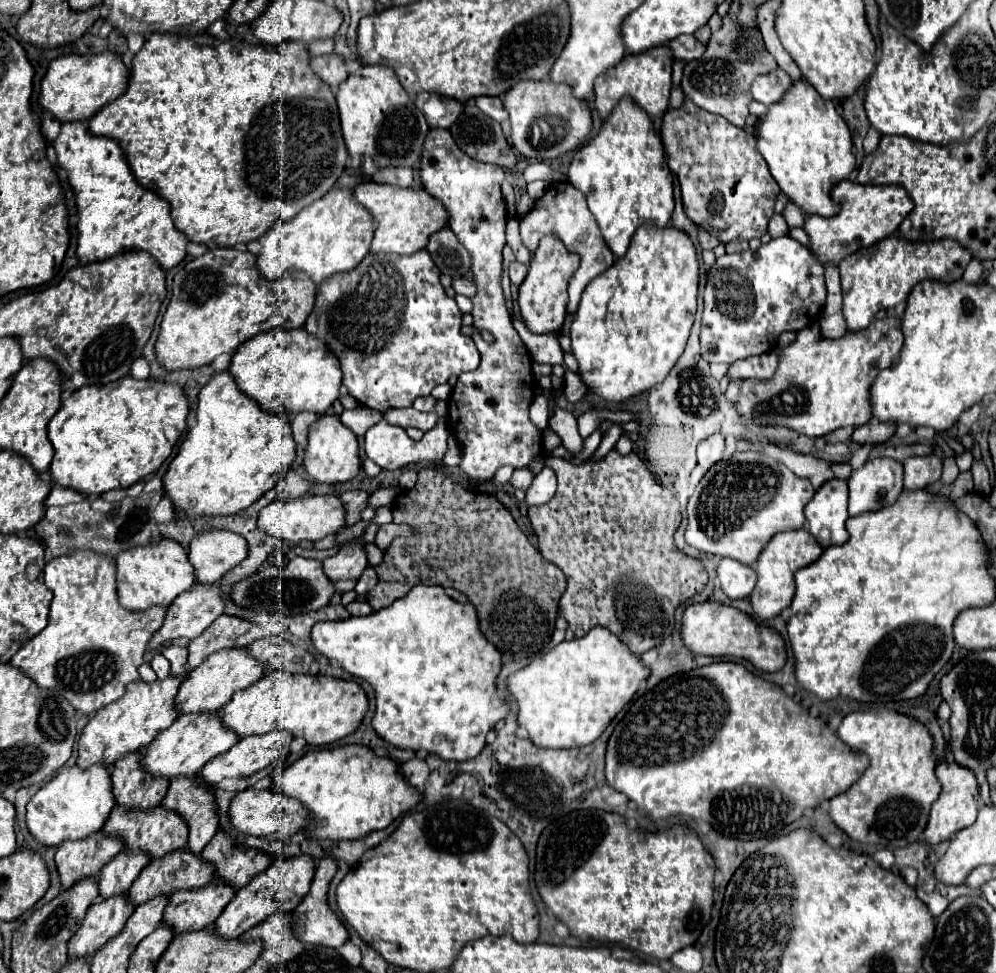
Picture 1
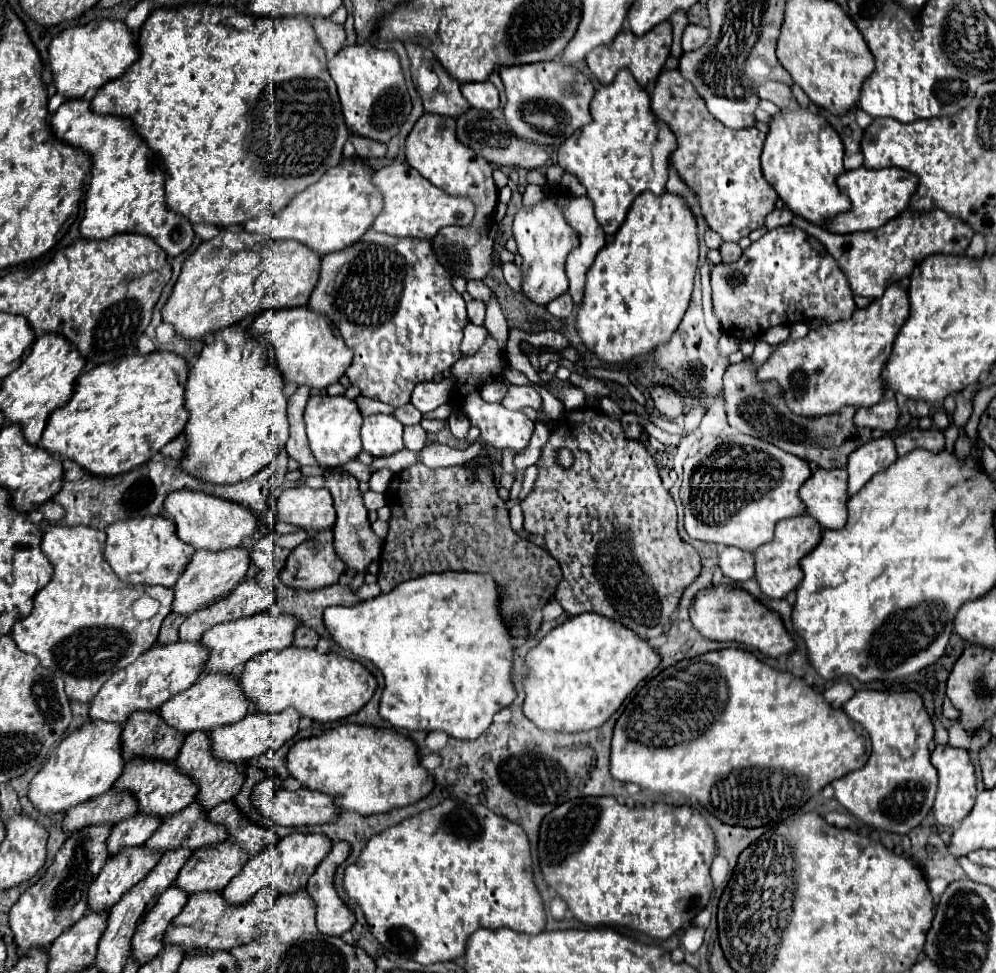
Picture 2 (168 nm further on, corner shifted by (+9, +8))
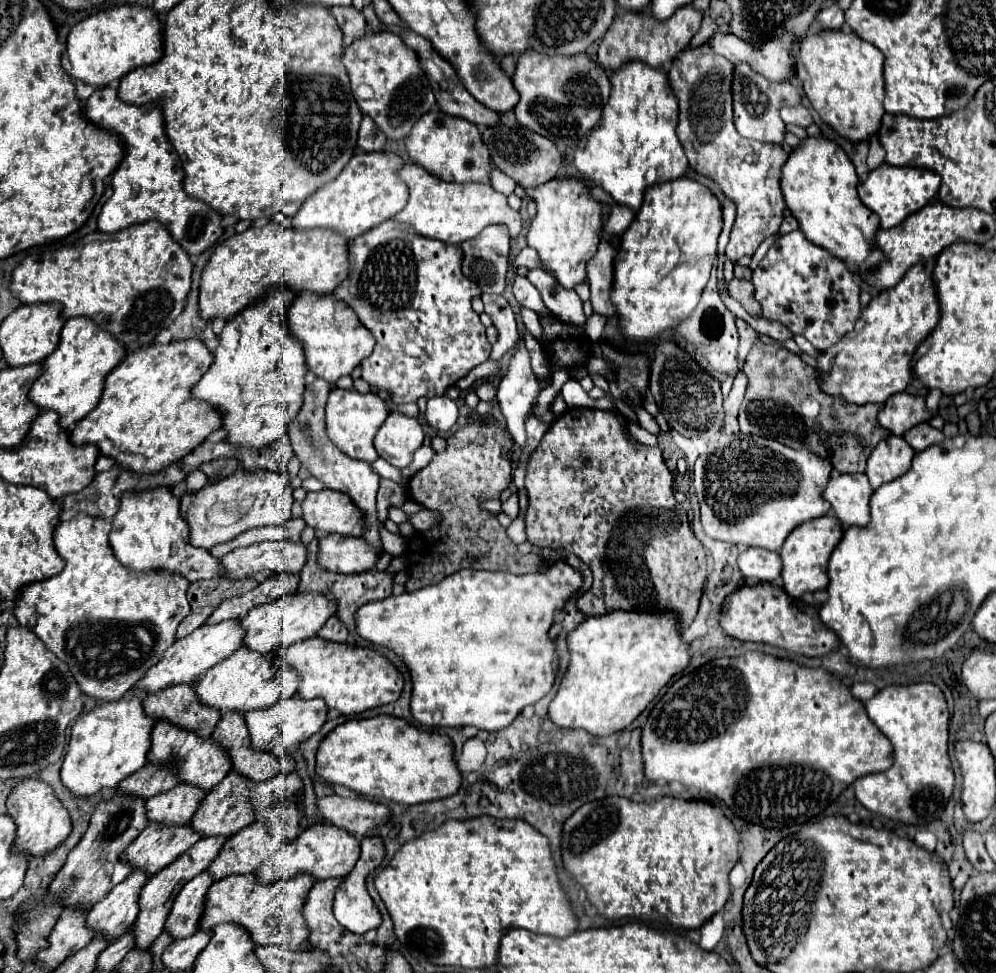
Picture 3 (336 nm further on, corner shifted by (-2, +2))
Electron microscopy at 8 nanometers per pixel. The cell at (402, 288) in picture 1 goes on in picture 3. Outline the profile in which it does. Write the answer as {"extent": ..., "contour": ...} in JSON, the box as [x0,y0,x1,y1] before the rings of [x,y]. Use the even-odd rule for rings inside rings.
{"extent":[333,220,491,404],"contour":[[[389,220],[389,222],[383,222],[381,226],[375,226],[373,230],[369,230],[369,234],[365,234],[365,238],[357,238],[357,242],[351,242],[349,256],[351,256],[349,276],[335,288],[333,294],[339,300],[347,302],[357,312],[357,316],[365,324],[365,328],[371,330],[371,334],[377,338],[375,352],[361,362],[361,366],[363,366],[363,380],[367,380],[371,386],[377,386],[379,390],[391,392],[391,396],[393,396],[391,400],[395,404],[417,402],[419,398],[443,396],[449,386],[455,386],[457,380],[461,380],[469,370],[473,370],[475,366],[479,366],[481,362],[485,362],[489,358],[491,344],[485,338],[485,326],[481,324],[479,314],[475,314],[473,308],[471,308],[471,300],[475,296],[481,296],[481,290],[479,290],[479,286],[475,282],[469,282],[469,278],[463,276],[463,272],[461,272],[461,258],[463,258],[463,254],[461,254],[459,246],[445,244],[445,242],[433,242],[431,238],[421,238],[419,234],[413,234],[413,230],[409,230],[409,226],[401,226],[401,222],[397,222],[397,220]]]}

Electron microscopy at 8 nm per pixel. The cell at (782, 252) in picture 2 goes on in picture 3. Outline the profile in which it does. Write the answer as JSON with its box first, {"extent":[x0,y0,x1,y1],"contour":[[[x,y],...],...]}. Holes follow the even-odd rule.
{"extent":[753,230,859,350],"contour":[[[801,230],[783,234],[775,240],[775,244],[765,254],[761,266],[753,272],[753,284],[755,284],[755,300],[763,308],[763,318],[777,320],[785,324],[793,334],[805,336],[817,350],[827,350],[829,346],[837,344],[849,330],[853,330],[859,314],[859,284],[855,282],[855,276],[847,270],[847,266],[825,252],[823,248],[809,242]]]}

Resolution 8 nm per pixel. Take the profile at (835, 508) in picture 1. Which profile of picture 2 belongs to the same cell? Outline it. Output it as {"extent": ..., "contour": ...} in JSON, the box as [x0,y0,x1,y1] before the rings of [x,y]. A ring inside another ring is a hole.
{"extent":[800,470,846,530],"contour":[[[816,470],[800,488],[806,512],[824,528],[838,530],[846,524],[846,470]]]}

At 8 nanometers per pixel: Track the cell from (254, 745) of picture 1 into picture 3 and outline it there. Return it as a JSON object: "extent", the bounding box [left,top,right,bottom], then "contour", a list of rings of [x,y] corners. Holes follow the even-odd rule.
{"extent":[245,698,327,750],"contour":[[[281,698],[277,706],[269,706],[269,710],[253,710],[253,714],[245,714],[245,722],[251,734],[251,744],[255,750],[275,750],[283,748],[289,750],[297,742],[305,742],[313,734],[321,730],[327,720],[327,706],[321,698],[305,700],[305,698]]]}

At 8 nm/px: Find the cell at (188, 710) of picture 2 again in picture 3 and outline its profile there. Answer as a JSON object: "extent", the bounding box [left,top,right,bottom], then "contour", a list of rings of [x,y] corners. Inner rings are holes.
{"extent":[197,646,299,712],"contour":[[[241,646],[225,662],[219,662],[219,666],[213,666],[213,670],[207,670],[205,676],[199,678],[197,696],[203,704],[215,706],[221,712],[249,712],[267,708],[281,696],[293,696],[297,692],[297,682],[299,678],[293,670],[273,668],[273,654],[253,654],[253,650],[245,650],[245,646]]]}

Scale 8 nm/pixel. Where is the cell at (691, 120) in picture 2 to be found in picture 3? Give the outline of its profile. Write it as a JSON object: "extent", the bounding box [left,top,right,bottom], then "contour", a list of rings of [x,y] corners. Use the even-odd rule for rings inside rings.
{"extent":[669,42,787,262],"contour":[[[705,42],[697,48],[687,46],[671,64],[669,80],[675,96],[679,98],[679,126],[677,136],[687,154],[689,166],[701,174],[713,178],[727,200],[737,204],[737,220],[727,244],[727,258],[737,262],[743,256],[753,256],[759,244],[777,234],[785,200],[779,188],[781,168],[787,162],[787,154],[781,146],[763,144],[737,134],[733,124],[733,64],[713,54],[711,44]]]}

